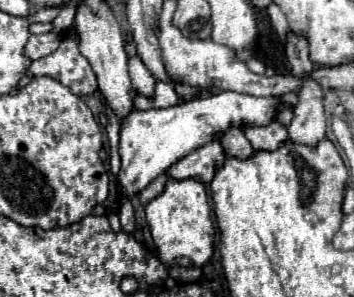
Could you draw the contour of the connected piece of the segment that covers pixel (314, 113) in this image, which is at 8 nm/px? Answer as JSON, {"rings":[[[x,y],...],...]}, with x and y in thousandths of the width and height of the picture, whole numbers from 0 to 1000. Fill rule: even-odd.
{"rings":[[[859,269],[842,310],[842,350],[831,364],[825,418],[814,424],[814,458],[825,478],[893,492],[921,458],[921,404],[910,357],[910,296],[887,269]]]}

